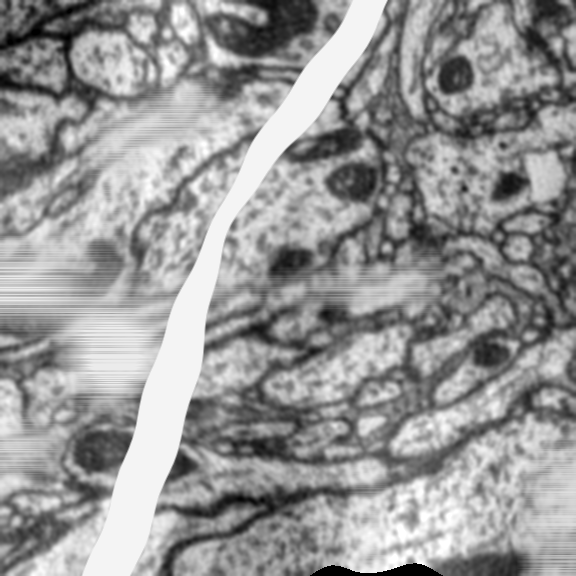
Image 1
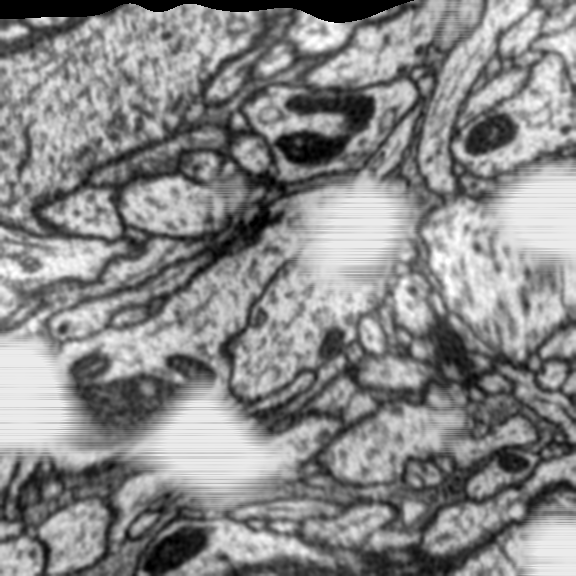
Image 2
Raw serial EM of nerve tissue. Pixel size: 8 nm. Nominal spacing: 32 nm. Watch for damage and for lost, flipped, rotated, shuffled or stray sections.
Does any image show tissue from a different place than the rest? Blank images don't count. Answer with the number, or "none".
none

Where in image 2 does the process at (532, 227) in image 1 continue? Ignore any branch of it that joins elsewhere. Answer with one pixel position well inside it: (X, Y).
(569, 344)

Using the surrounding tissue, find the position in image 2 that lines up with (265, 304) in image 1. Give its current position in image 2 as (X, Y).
(318, 380)

